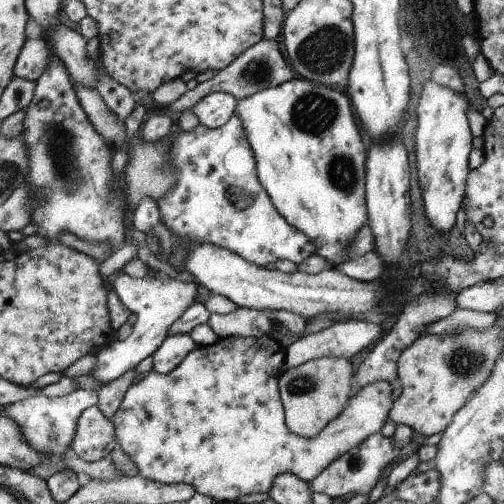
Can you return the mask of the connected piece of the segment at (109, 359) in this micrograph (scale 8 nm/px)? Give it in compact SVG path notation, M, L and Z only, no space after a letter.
M162 271L157 272L152 278L133 278L122 274L116 278L113 288L122 304L136 314L137 318L133 332L126 340L115 340L96 353L96 364L90 376L100 384L116 380L120 375L136 367L141 360L153 355L168 336L168 328L188 310L188 306L196 303L196 296L200 294L195 282L185 282L180 276L171 278Z

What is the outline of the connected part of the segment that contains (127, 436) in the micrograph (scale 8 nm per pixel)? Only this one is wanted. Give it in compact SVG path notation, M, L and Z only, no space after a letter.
M270 335L256 338L230 336L212 343L212 346L198 347L174 371L163 375L152 370L128 387L112 417L116 442L122 452L134 460L140 477L168 485L185 484L194 492L211 496L216 502L235 502L246 494L268 493L275 479L284 472L292 472L309 483L328 464L381 432L391 418L398 385L374 382L358 390L343 414L332 420L320 436L298 436L286 426L286 409L280 402L278 374L283 366L284 350Z

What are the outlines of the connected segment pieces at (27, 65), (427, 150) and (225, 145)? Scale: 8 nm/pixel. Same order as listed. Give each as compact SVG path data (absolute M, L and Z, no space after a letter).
M28 35L15 66L15 78L36 83L50 64L50 50L41 36Z
M426 76L417 107L416 166L418 182L424 202L424 214L436 232L450 232L456 224L456 214L467 192L467 180L471 174L472 134L466 120L466 94L454 88L444 88Z
M232 116L223 127L211 129L206 126L196 126L194 130L182 130L178 124L173 127L170 142L170 154L168 158L162 161L162 167L167 171L167 182L173 181L176 176L176 184L168 190L166 198L158 198L158 208L164 214L164 220L167 221L168 228L184 240L180 248L176 248L176 256L168 258L168 264L180 273L184 268L184 260L188 258L192 244L216 244L220 248L228 248L230 252L236 252L244 260L258 264L266 268L270 262L274 264L276 260L290 260L299 265L304 262L310 254L316 252L316 244L312 237L306 236L306 233L296 228L279 212L275 207L271 196L259 180L258 168L256 165L255 154L252 153L251 142L248 141L247 129L244 128L244 120L238 116Z

